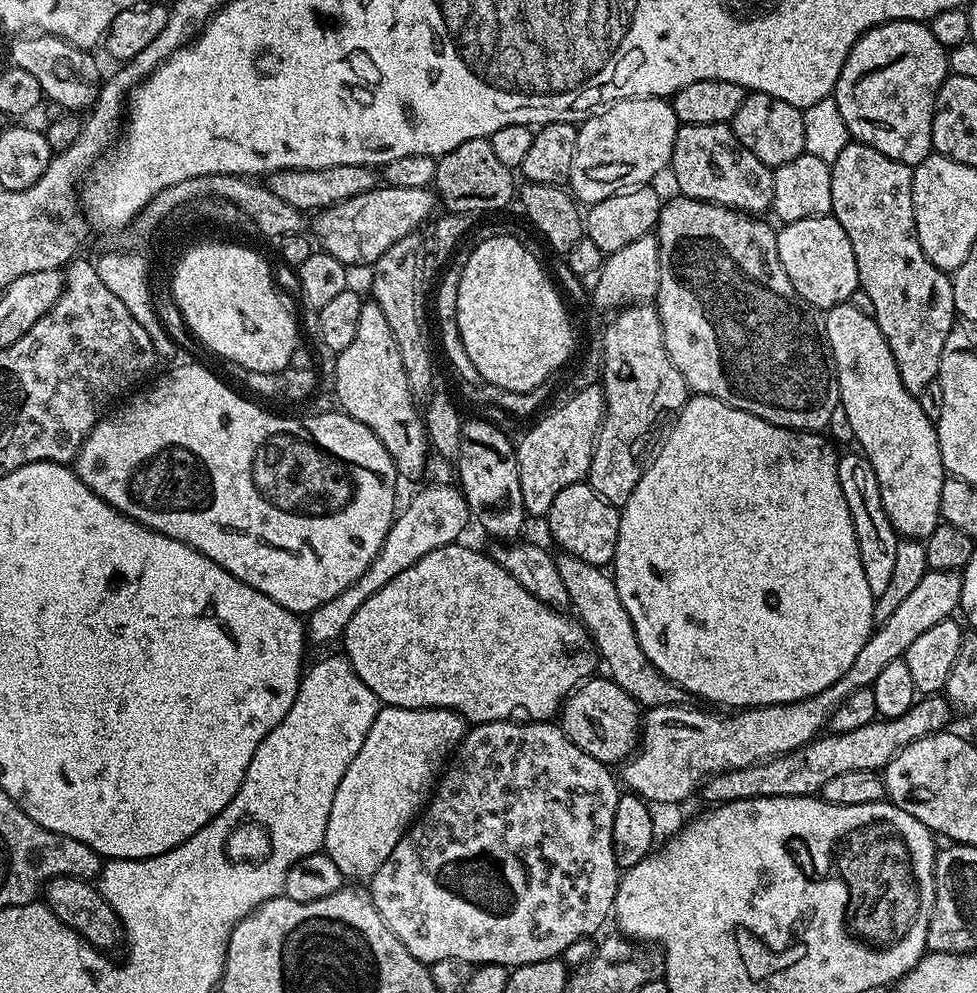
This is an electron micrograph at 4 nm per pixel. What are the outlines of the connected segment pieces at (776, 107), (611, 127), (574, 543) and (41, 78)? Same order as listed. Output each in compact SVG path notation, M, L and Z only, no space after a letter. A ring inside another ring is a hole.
M748 92L742 106L738 106L738 114L734 114L730 127L740 145L750 150L754 158L758 158L773 170L782 167L786 162L794 162L794 158L805 155L804 113L801 109L790 106L790 102L782 102L782 98L774 98L770 94L761 92Z
M655 96L617 100L589 115L576 133L574 166L567 179L573 197L581 205L591 206L615 192L652 182L663 168L665 171L669 167L677 127L671 103Z
M587 482L566 486L566 490L562 490L558 498L554 498L554 506L550 506L546 523L560 552L569 552L574 554L574 558L582 558L582 562L601 566L611 565L615 561L620 509L594 494Z
M20 34L12 44L11 63L26 70L42 86L45 97L60 103L64 110L91 109L100 94L102 75L91 51L75 48L69 40L47 34Z

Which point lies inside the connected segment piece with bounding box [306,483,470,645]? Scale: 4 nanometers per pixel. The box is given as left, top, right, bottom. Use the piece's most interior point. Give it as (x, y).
(438, 515)

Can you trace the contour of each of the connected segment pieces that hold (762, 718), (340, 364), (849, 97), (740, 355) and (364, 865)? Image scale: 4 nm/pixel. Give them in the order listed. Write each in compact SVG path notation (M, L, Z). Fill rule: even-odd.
M928 571L917 588L899 604L898 610L894 610L894 614L890 614L890 618L879 624L868 637L866 646L858 650L858 658L854 658L850 670L846 670L838 682L805 700L724 714L728 716L715 716L712 712L699 712L696 708L679 704L647 709L642 716L640 743L622 764L623 787L652 806L676 804L686 799L695 788L697 791L711 776L729 772L732 768L761 764L764 760L773 760L775 756L806 746L825 731L832 712L847 696L854 694L854 690L871 686L878 673L888 663L901 659L924 631L949 619L952 611L955 613L959 609L961 598L960 572Z
M365 302L356 336L350 346L337 355L334 395L340 399L339 407L347 416L362 422L362 426L369 428L378 442L386 446L401 477L418 476L423 472L428 455L423 417L418 406L416 410L417 401L406 382L406 370L402 370L394 334L390 334L390 325L377 304Z
M895 20L864 32L850 50L842 66L842 74L838 74L834 93L838 111L848 127L849 137L861 144L871 144L874 150L886 154L886 158L894 158L909 166L921 164L934 152L932 115L938 90L949 74L948 52L942 42L934 38L927 23L919 20Z
M679 194L673 195L673 200L665 199L663 201L660 217L654 229L654 235L658 242L658 250L660 251L660 269L662 270L662 278L658 282L658 294L655 298L656 313L662 322L662 338L666 346L666 354L670 354L670 362L674 362L674 366L678 370L678 374L682 374L682 378L688 383L689 389L697 396L709 396L710 398L718 398L722 402L726 402L730 406L734 406L738 410L746 410L750 414L754 414L758 418L762 418L766 422L770 422L774 426L782 426L783 428L791 428L794 432L820 432L832 420L832 415L837 415L840 408L840 391L838 390L838 374L836 373L836 363L832 357L830 350L830 342L826 338L826 326L824 325L824 312L816 308L810 302L806 302L794 290L794 282L790 282L790 278L786 274L786 270L782 266L782 262L778 258L778 246L776 245L777 229L771 228L764 221L764 218L757 218L755 215L747 212L740 212L736 208L727 208L721 204L707 204L704 200L695 200L689 196Z
M381 707L380 713L374 718L374 726L370 726L368 737L362 742L362 750L356 755L354 762L350 762L350 766L346 766L346 774L342 774L342 782L338 782L338 790L334 794L334 806L330 806L330 822L326 822L326 838L322 851L325 856L331 858L334 866L338 866L338 870L345 878L352 882L367 881L376 873L378 866L382 866L382 862L386 862L386 858L390 858L394 846L398 846L398 842L404 837L405 832L412 827L412 821L420 815L422 809L427 805L430 793L438 783L438 777L443 773L452 753L456 751L456 747L464 739L465 731L466 721L464 717L459 716L457 712L450 711L449 708Z

